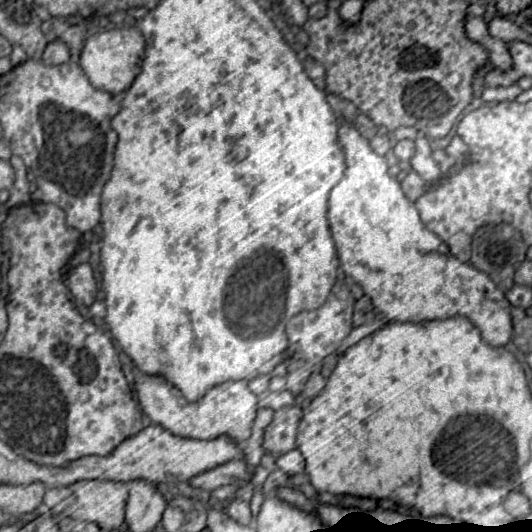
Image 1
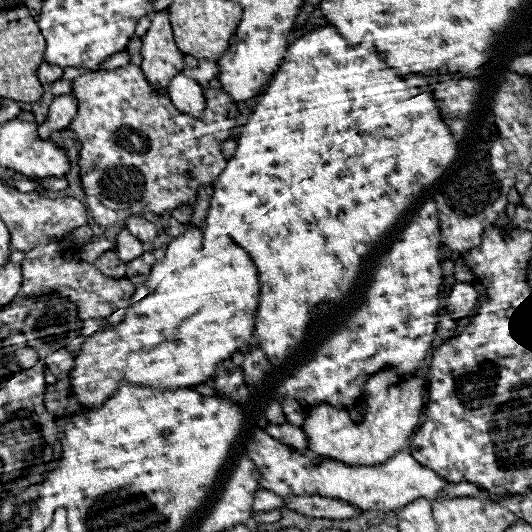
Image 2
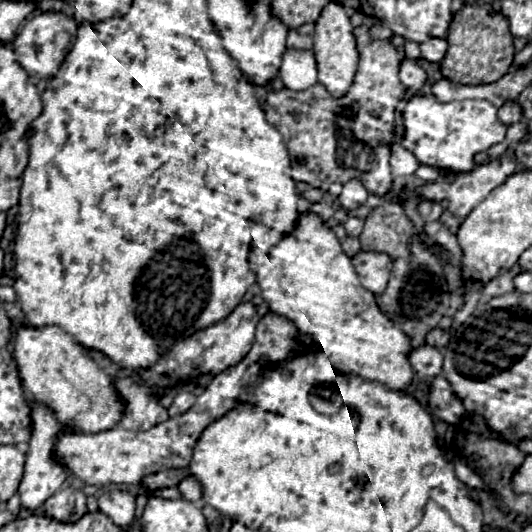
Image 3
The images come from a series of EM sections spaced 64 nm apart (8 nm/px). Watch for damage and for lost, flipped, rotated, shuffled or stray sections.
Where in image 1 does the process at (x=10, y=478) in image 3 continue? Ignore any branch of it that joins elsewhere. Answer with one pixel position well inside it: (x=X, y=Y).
(x=99, y=501)

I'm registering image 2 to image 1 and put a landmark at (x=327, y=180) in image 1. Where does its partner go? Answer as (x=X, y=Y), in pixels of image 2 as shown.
(x=254, y=241)

